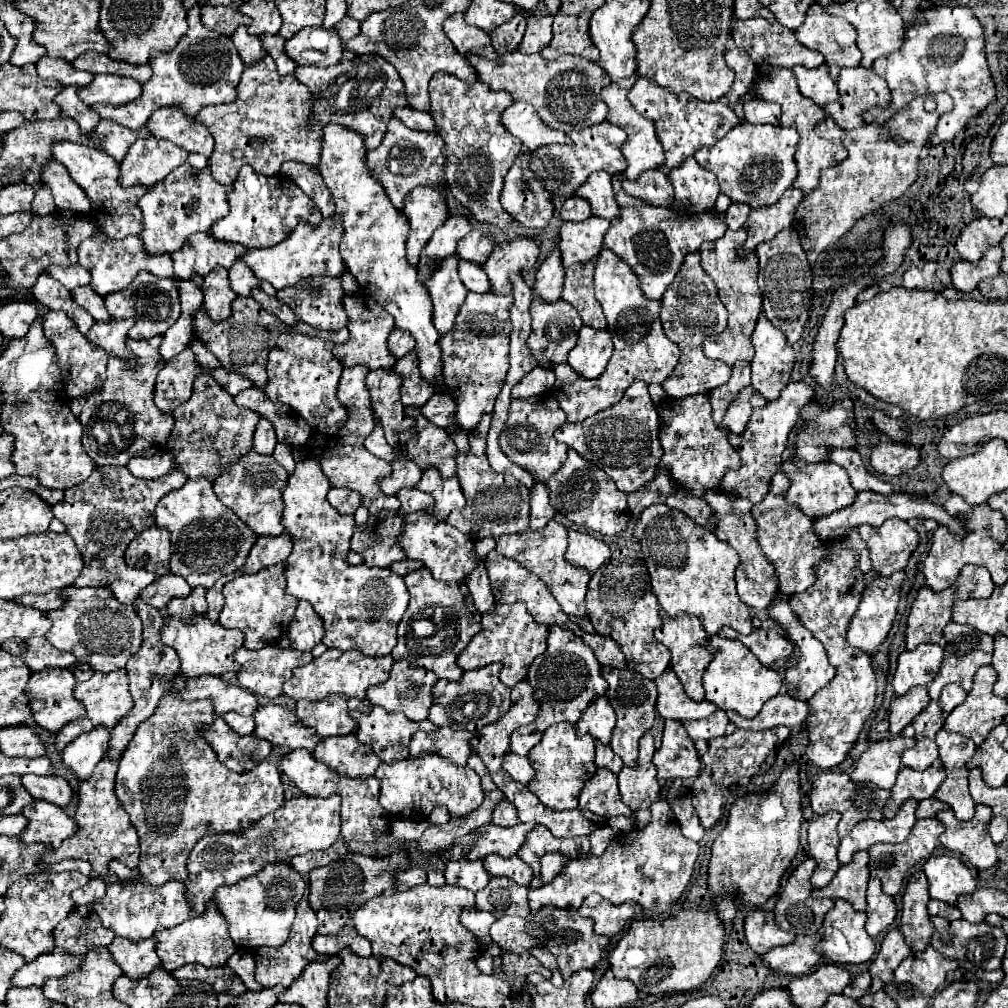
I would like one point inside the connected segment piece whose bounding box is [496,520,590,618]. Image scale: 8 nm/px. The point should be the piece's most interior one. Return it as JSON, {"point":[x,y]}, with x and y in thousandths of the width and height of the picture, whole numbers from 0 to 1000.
{"point":[538,548]}

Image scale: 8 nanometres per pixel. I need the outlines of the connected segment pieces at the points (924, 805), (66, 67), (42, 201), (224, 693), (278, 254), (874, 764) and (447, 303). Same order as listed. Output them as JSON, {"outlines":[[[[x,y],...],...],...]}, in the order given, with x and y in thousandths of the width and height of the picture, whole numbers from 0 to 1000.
{"outlines":[[[[921,792],[921,794],[913,794],[911,796],[911,804],[909,804],[909,812],[923,812],[929,810],[929,806],[938,804],[940,800],[929,792]]],[[[44,56],[36,62],[36,67],[38,67],[40,77],[50,77],[50,79],[62,81],[62,85],[85,85],[93,77],[91,73],[71,67],[69,62],[60,60],[60,58]]],[[[42,185],[38,190],[36,190],[36,194],[34,194],[34,210],[36,212],[40,212],[40,214],[46,214],[46,212],[52,212],[54,208],[56,208],[56,204],[54,204],[54,198],[52,198],[52,192],[50,192],[50,188],[46,187],[46,185]]],[[[208,669],[185,673],[183,683],[177,687],[179,687],[181,694],[208,692],[214,710],[222,710],[230,704],[240,710],[250,710],[256,702],[256,692],[250,687],[246,687],[238,681],[224,679],[216,671],[208,671]]],[[[329,216],[319,218],[319,224],[315,226],[310,226],[306,222],[296,222],[292,230],[276,244],[246,248],[236,258],[244,260],[248,268],[254,272],[254,276],[268,280],[274,288],[280,288],[284,284],[300,282],[300,278],[308,274],[339,274],[341,264],[339,264],[339,254],[335,250],[337,236],[339,236],[339,224]]],[[[897,730],[863,738],[857,744],[857,748],[847,756],[847,764],[843,766],[845,776],[867,776],[869,780],[883,784],[893,764],[895,746],[899,742],[905,742],[907,738],[909,738],[907,732]]],[[[446,254],[442,256],[429,272],[429,276],[425,276],[421,280],[421,284],[427,290],[429,302],[431,302],[431,312],[429,312],[429,319],[435,327],[435,331],[444,331],[444,327],[450,327],[450,315],[454,312],[454,306],[458,304],[464,288],[462,284],[458,284],[456,276],[454,276],[454,254]]]]}

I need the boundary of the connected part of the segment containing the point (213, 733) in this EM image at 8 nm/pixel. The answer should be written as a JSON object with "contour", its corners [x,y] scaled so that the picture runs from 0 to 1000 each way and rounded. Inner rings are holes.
{"contour":[[[214,712],[208,720],[196,720],[194,726],[202,730],[224,762],[238,768],[260,758],[270,744],[270,738],[264,734],[234,728],[220,712]]]}

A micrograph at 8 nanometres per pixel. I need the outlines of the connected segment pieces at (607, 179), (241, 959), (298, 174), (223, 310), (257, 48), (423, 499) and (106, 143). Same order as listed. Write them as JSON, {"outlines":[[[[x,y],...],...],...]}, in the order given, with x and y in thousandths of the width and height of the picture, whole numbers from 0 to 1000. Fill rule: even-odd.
{"outlines":[[[[601,171],[587,173],[583,177],[583,181],[573,187],[571,192],[581,192],[589,214],[595,214],[595,216],[601,216],[601,218],[613,216],[615,204],[609,196],[609,187],[607,187],[607,175],[605,173],[601,173]]],[[[234,943],[226,950],[224,956],[240,970],[240,974],[246,978],[246,982],[256,984],[256,982],[260,982],[260,978],[252,972],[253,954],[250,949],[251,947],[248,943]]],[[[285,160],[280,163],[280,173],[292,179],[300,187],[300,190],[310,196],[312,202],[317,202],[319,212],[331,212],[331,198],[327,196],[327,190],[323,188],[315,167],[304,165],[300,161]]],[[[212,266],[200,280],[202,300],[200,306],[212,319],[220,319],[222,315],[228,315],[230,300],[234,292],[228,286],[226,280],[226,268],[224,266]]],[[[236,26],[236,30],[230,36],[232,46],[236,48],[242,65],[252,65],[252,62],[256,62],[256,58],[262,58],[264,52],[260,48],[260,42],[256,36],[248,36],[244,26]]],[[[407,484],[407,486],[401,486],[395,490],[395,496],[399,498],[399,504],[397,508],[399,510],[407,510],[407,508],[413,508],[413,506],[419,506],[425,502],[425,492],[413,484]]],[[[99,119],[99,123],[93,127],[93,131],[101,133],[101,145],[95,145],[95,147],[103,153],[109,153],[117,163],[121,161],[121,157],[125,155],[129,143],[135,137],[149,135],[149,131],[145,127],[133,131],[133,129],[125,129],[123,125],[117,125],[113,121],[107,121],[107,119]]]]}

